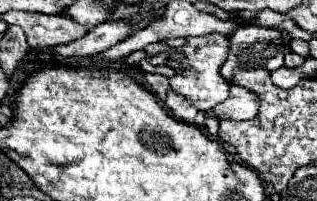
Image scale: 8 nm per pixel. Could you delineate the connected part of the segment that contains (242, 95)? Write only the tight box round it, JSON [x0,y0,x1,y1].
[204,84,260,122]

